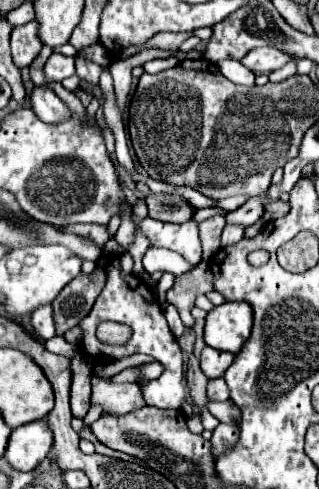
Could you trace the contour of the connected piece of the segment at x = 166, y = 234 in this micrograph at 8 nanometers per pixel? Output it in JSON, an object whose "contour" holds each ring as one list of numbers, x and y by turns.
{"contour":[[146,218,140,222,140,226,152,246,174,250,192,266,200,264,202,246,198,238,198,224,194,220,188,220,184,224,166,224,160,220]]}

